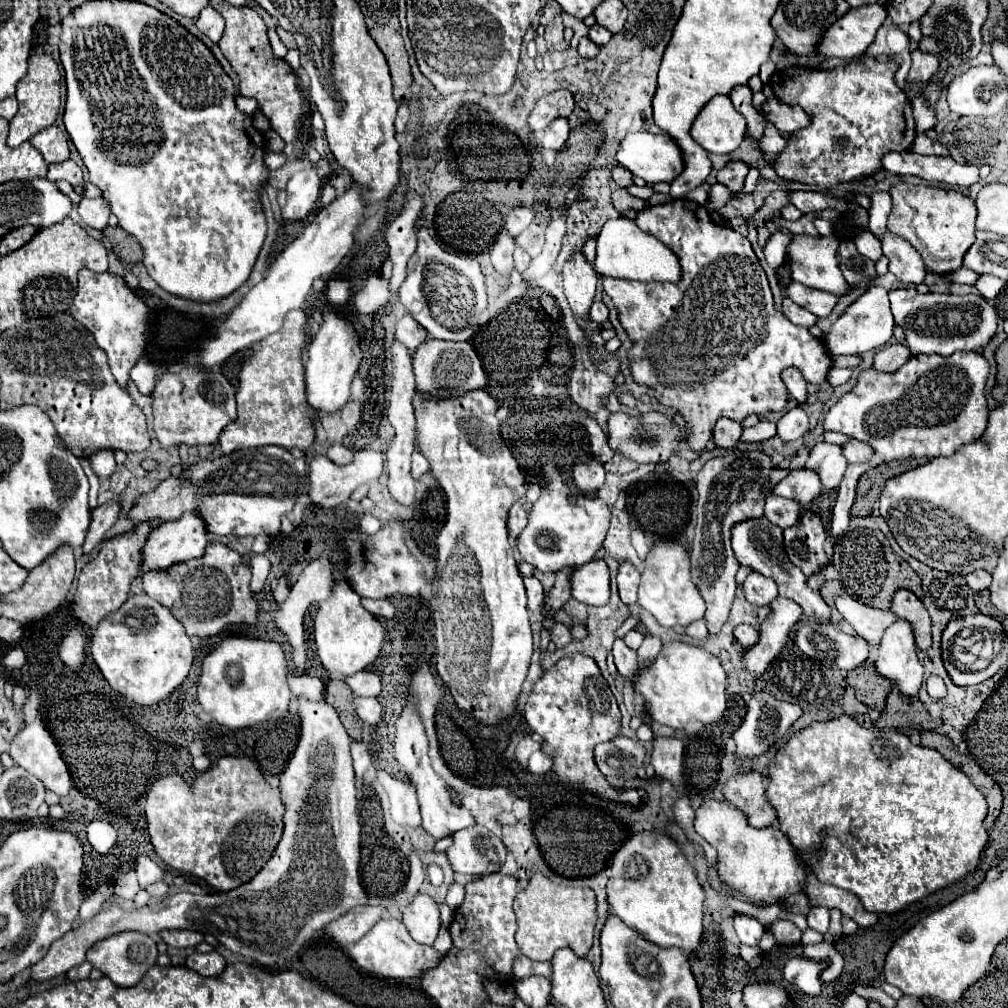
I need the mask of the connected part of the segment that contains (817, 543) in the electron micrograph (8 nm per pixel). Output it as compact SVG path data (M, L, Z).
M805 512L801 516L801 526L793 526L793 530L783 530L783 534L789 560L799 566L807 578L829 566L829 556L825 552L827 536L819 516Z

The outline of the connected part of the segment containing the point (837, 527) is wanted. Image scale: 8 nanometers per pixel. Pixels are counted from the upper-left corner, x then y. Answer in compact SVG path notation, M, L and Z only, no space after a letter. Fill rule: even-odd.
M957 352L947 358L939 354L919 354L911 356L891 374L873 368L861 372L855 388L829 410L823 422L825 430L835 430L873 446L871 460L847 466L833 508L833 540L849 528L849 508L855 500L855 486L867 470L881 462L901 458L951 456L959 446L975 442L985 432L989 408L983 388L987 374L989 364L977 352Z

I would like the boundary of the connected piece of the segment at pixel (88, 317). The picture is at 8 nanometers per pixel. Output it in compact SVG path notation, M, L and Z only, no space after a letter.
M81 270L79 286L75 300L69 308L73 318L77 318L97 340L97 344L107 352L111 372L121 388L129 384L129 370L137 362L137 358L145 350L145 342L149 338L149 308L143 300L135 296L135 292L125 284L125 280L111 272L91 272Z

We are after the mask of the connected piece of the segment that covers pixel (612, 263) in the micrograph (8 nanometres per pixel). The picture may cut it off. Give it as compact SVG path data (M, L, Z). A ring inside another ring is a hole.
M619 216L615 220L605 222L601 234L597 236L597 258L595 270L599 276L607 278L625 278L625 280L641 280L641 282L679 282L681 280L681 264L679 258L655 236L643 232L633 220Z

